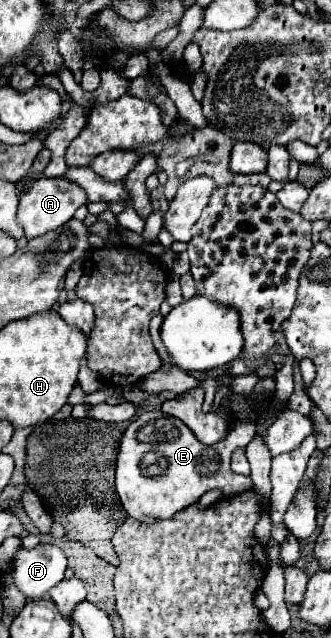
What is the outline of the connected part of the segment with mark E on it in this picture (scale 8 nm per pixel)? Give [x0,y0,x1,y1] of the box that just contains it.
[115,410,253,522]

